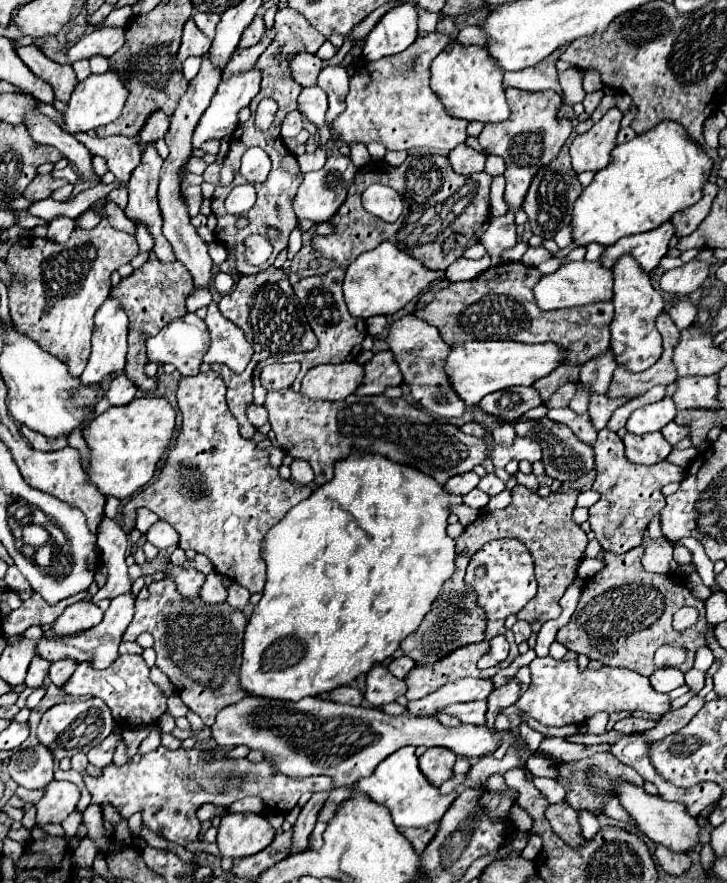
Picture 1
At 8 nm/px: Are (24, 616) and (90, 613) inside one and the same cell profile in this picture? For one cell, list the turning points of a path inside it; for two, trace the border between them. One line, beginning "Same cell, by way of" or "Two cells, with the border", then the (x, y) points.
Two cells, with the border (52, 624), (64, 608), (68, 608), (68, 606), (86, 599)

